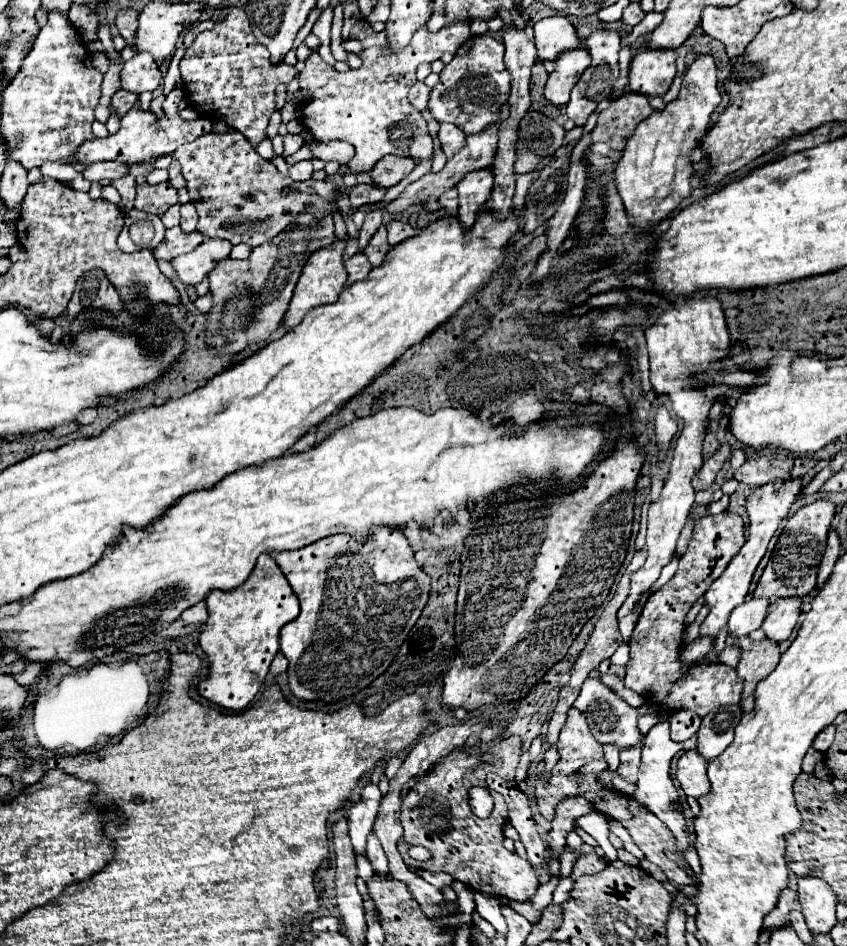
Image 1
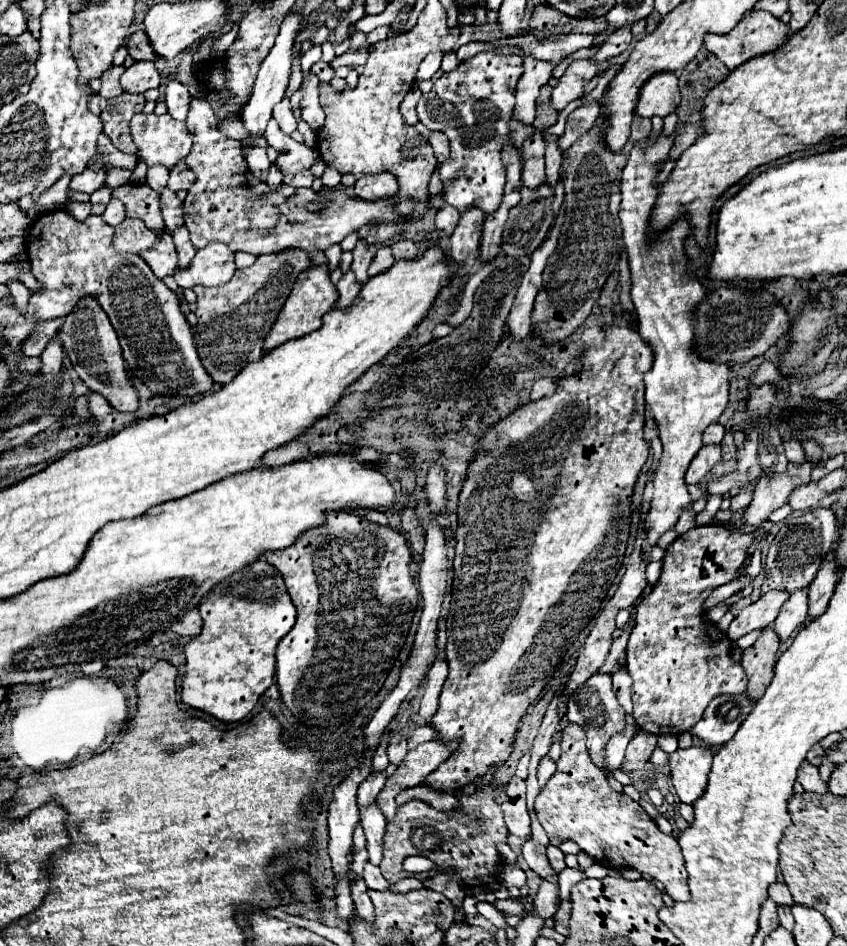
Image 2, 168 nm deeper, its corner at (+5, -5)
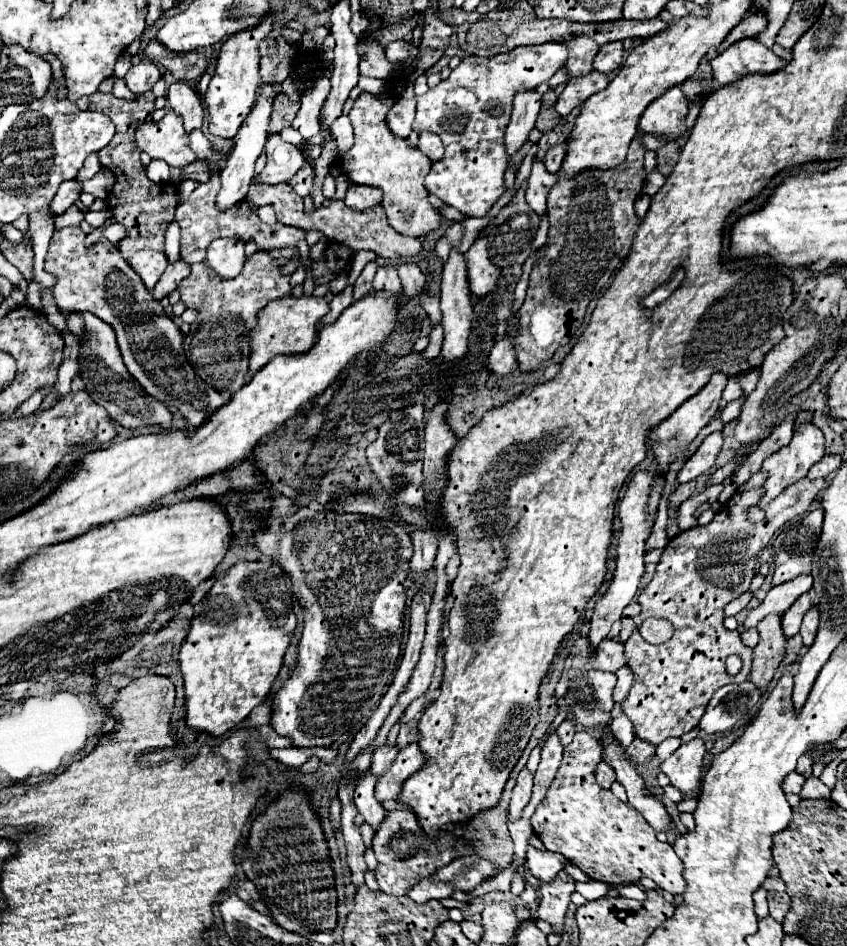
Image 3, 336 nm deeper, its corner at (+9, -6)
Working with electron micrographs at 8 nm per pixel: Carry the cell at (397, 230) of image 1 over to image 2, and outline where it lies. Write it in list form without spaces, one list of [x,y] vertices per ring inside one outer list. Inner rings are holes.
[[[400,239],[392,245],[392,253],[394,253],[394,259],[396,261],[402,261],[402,259],[416,259],[418,257],[418,247],[408,241],[408,239]]]

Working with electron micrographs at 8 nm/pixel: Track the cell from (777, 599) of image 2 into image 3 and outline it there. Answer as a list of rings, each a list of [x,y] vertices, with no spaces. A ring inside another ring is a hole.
[[[802,574],[802,576],[798,576],[790,582],[784,582],[784,584],[770,588],[764,602],[760,606],[748,610],[744,622],[736,630],[744,632],[744,630],[750,630],[750,628],[756,628],[756,624],[768,614],[784,614],[792,606],[792,602],[800,594],[808,592],[810,588],[812,588],[812,576],[810,574]]]

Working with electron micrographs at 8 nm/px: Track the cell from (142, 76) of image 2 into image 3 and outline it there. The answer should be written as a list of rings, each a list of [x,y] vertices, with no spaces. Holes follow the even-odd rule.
[[[140,60],[138,64],[134,64],[128,70],[124,80],[126,80],[126,86],[134,94],[144,94],[144,92],[148,92],[160,80],[160,70],[158,70],[158,66],[154,62]]]

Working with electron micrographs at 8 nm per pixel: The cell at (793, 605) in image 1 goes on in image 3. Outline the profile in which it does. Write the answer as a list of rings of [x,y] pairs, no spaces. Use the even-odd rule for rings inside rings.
[[[810,592],[802,594],[802,596],[782,614],[782,632],[784,632],[786,638],[798,634],[802,616],[804,616],[804,612],[808,610],[808,606],[812,606],[812,596],[810,596]]]

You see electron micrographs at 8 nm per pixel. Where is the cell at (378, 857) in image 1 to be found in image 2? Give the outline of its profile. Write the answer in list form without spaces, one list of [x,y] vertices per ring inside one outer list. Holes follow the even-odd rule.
[[[376,801],[368,805],[368,809],[360,809],[360,823],[364,827],[366,839],[368,839],[368,855],[374,865],[382,861],[382,845],[384,845],[384,831],[386,831],[386,817],[380,813],[380,807]]]

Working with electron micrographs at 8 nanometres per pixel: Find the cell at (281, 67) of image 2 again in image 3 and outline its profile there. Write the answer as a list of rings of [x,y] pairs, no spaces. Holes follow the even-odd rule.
[[[262,84],[260,86],[260,96],[254,104],[254,108],[250,110],[250,114],[246,116],[246,120],[242,122],[236,138],[234,138],[234,148],[230,150],[230,156],[226,160],[226,166],[220,174],[220,180],[222,180],[222,188],[220,188],[220,194],[216,198],[216,204],[220,208],[228,208],[232,206],[234,202],[238,202],[240,198],[246,198],[246,192],[248,192],[248,186],[250,186],[250,180],[254,178],[254,162],[256,158],[262,154],[264,150],[264,142],[266,142],[266,136],[268,136],[268,124],[270,124],[270,114],[272,114],[272,104],[274,104],[274,98],[276,98],[276,90],[272,84]]]

